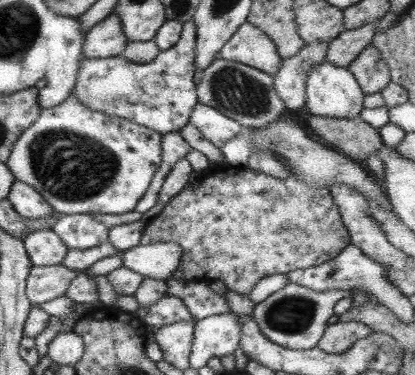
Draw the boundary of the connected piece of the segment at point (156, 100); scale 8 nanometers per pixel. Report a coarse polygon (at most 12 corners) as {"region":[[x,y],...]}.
{"region":[[195,22],[149,63],[83,58],[90,110],[179,132],[198,97]]}

